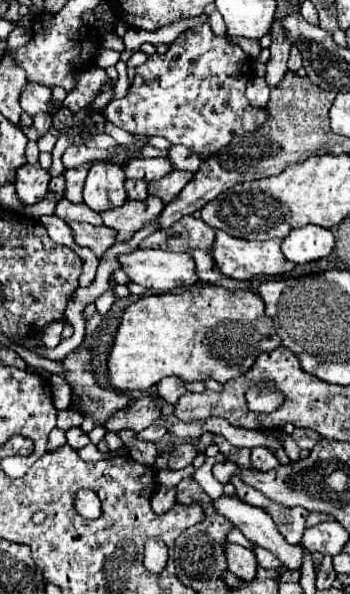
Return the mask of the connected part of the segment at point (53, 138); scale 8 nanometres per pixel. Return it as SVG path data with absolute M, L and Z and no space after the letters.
M50 128L49 131L38 140L38 147L41 152L50 152L53 150L55 143L58 139L60 132L54 128Z

